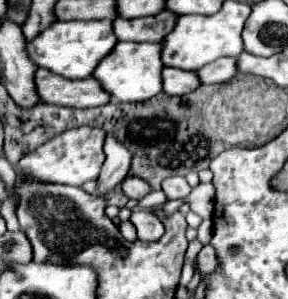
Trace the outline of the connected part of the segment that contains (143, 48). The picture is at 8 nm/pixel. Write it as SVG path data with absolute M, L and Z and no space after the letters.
M117 43L115 49L99 61L95 67L95 73L91 73L93 79L97 79L103 85L103 91L119 101L119 103L137 103L137 101L147 101L149 97L157 95L161 91L161 45L159 43Z

